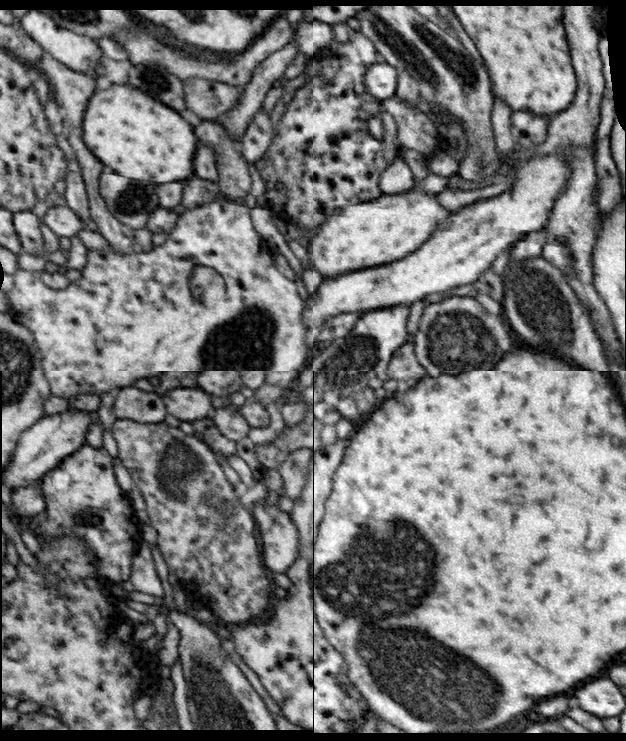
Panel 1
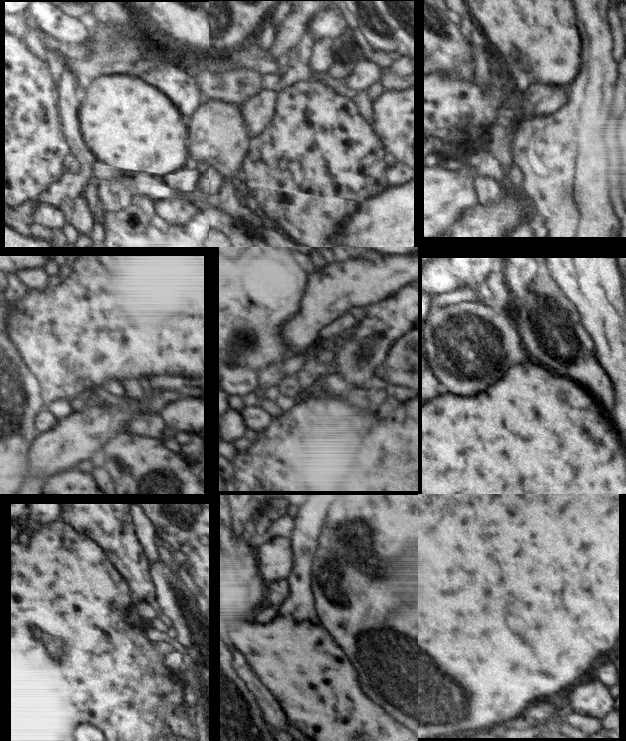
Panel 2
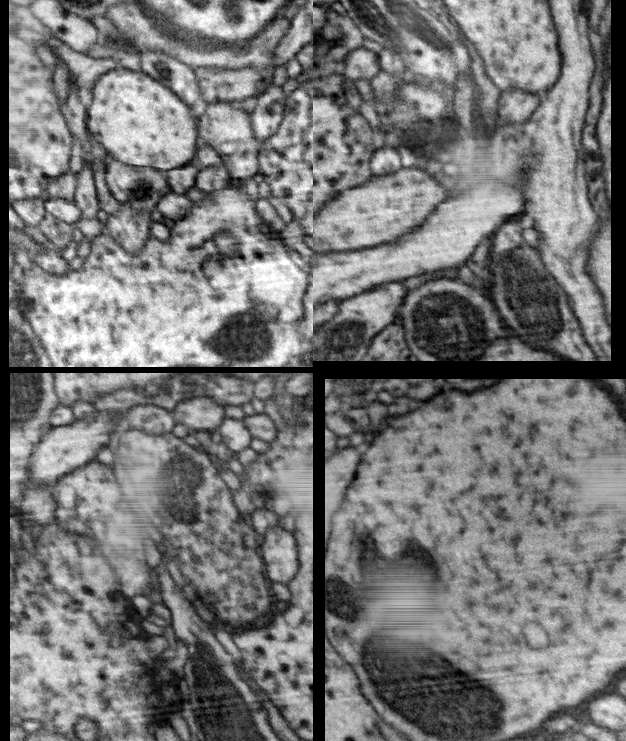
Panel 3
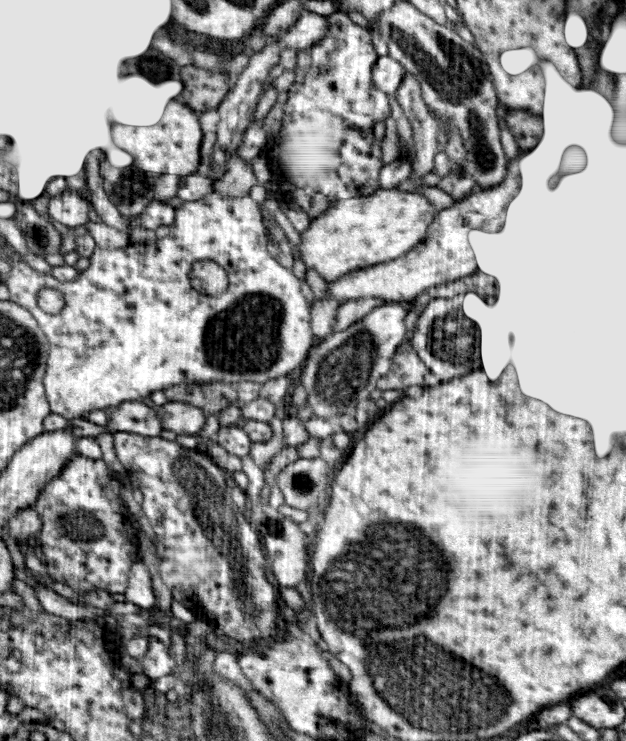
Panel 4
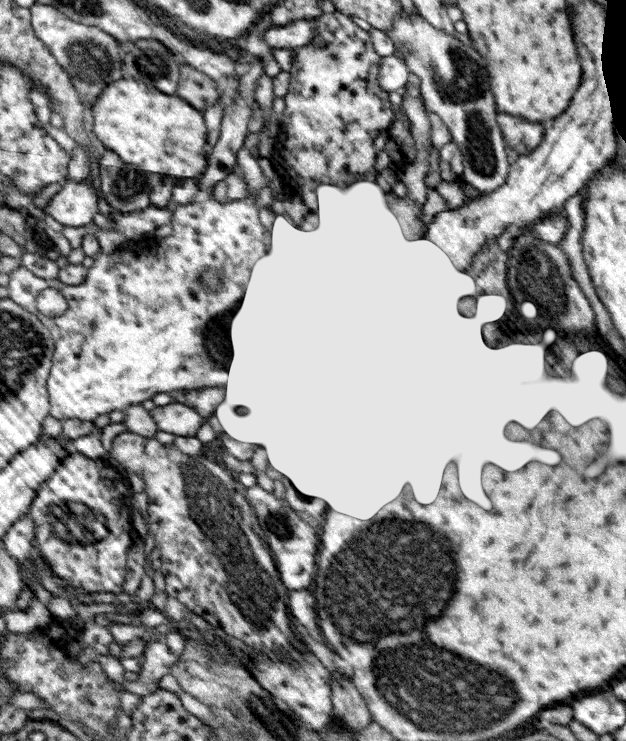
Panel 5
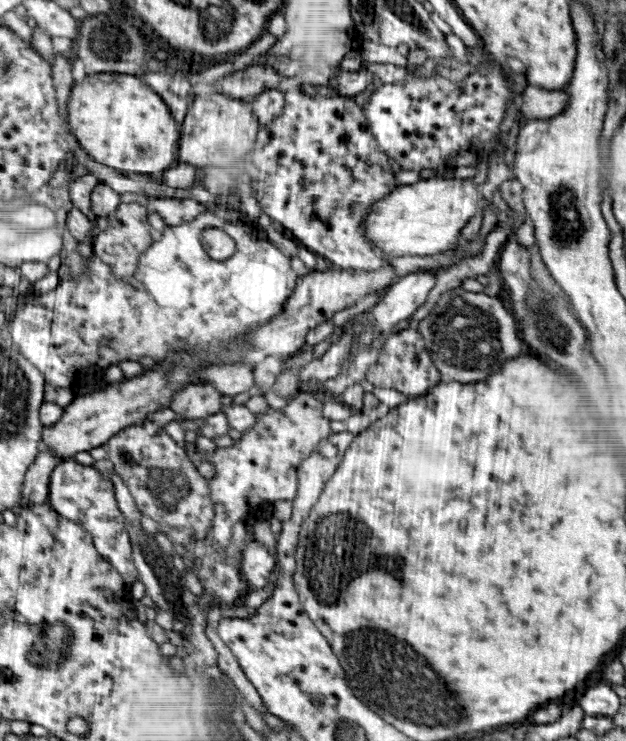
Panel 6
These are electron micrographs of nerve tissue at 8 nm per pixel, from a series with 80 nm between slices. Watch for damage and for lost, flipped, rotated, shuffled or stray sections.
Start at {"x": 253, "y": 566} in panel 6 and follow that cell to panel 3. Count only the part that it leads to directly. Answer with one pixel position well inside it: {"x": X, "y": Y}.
{"x": 279, "y": 549}

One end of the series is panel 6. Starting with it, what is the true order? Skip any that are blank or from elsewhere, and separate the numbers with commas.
6, 2, 3, 1, 4, 5

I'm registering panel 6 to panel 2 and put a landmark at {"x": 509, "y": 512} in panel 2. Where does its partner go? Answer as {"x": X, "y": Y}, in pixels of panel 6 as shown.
{"x": 517, "y": 516}

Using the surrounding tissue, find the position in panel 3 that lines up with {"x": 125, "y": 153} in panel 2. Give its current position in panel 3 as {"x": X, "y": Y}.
{"x": 128, "y": 147}

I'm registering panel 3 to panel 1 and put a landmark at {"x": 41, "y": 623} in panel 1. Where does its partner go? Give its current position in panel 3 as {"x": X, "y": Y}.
{"x": 49, "y": 637}

